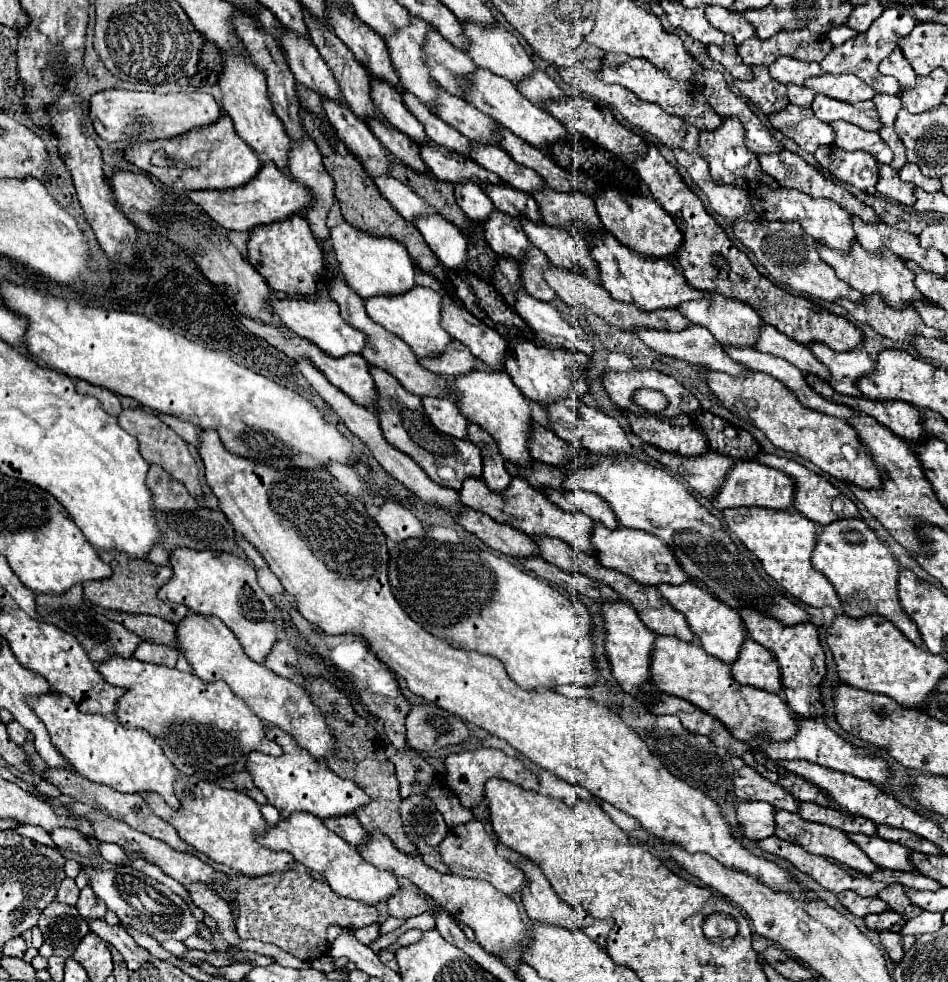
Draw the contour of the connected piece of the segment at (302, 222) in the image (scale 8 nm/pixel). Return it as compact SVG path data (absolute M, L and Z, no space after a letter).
M292 215L290 219L264 227L254 227L248 241L248 261L266 279L274 293L286 293L290 297L294 293L314 295L326 289L326 285L330 285L332 273L336 273L336 267L330 269L326 263L324 249L320 247L316 235L302 215Z

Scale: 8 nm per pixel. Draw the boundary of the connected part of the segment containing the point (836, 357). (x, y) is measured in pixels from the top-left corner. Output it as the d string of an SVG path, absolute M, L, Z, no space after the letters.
M810 343L808 349L830 369L832 379L830 385L836 393L844 393L850 397L860 397L860 389L856 389L856 381L860 377L868 377L872 369L876 369L876 361L862 349L838 353L822 343Z

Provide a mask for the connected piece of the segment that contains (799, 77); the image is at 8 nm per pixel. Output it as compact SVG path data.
M780 57L780 61L776 61L776 65L770 65L770 73L776 81L788 85L804 85L804 81L808 77L816 77L822 75L822 67L820 63L810 63L810 61L792 61L792 57Z

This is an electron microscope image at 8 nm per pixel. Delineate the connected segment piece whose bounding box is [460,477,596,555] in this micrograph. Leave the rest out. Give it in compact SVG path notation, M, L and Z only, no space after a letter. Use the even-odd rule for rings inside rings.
M520 477L512 479L510 487L504 493L492 493L484 485L482 479L468 479L468 481L464 481L464 485L460 489L460 501L470 509L476 509L480 513L490 515L498 523L510 525L510 527L526 533L528 537L562 539L562 541L574 545L576 549L580 549L584 553L596 555L596 549L590 543L592 531L594 531L594 521L588 515L582 515L582 513L568 513L564 509L558 509L552 501L548 501L548 497L544 493L530 489L528 483Z

